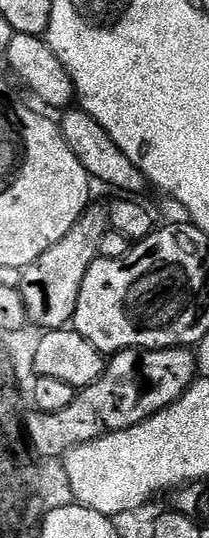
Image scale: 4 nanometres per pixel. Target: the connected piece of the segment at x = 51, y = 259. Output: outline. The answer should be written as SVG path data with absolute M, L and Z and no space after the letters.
M90 204L83 216L59 240L59 244L51 244L39 260L20 271L19 289L26 319L38 326L38 331L63 330L72 323L75 316L75 304L79 300L79 288L83 288L83 276L87 276L87 268L99 257L99 244L105 231L109 229L109 212L103 205Z

